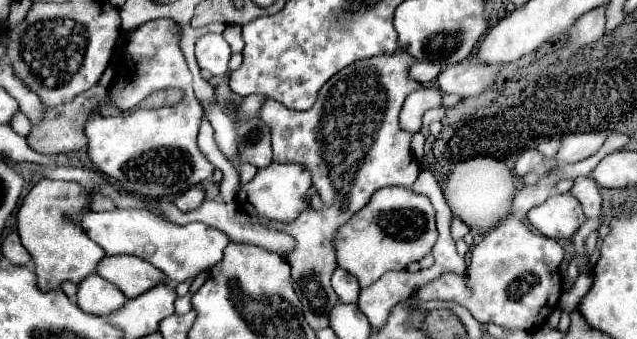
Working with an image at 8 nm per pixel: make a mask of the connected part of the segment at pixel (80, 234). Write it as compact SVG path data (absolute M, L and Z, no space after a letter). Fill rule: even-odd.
M41 179L23 199L17 215L17 231L23 247L33 257L41 291L59 289L63 281L79 285L85 277L97 271L99 261L105 257L105 251L79 227L83 213L89 211L89 205L91 195L77 181Z

